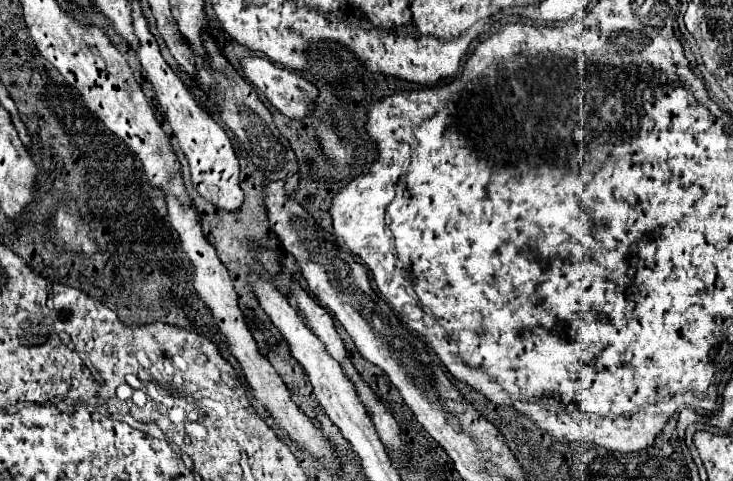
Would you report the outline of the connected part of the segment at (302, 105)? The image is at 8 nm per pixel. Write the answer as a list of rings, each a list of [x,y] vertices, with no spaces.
[[[243,57],[241,59],[241,67],[243,67],[243,75],[245,79],[259,89],[273,107],[277,107],[283,115],[293,117],[293,119],[301,119],[307,115],[311,103],[317,97],[317,87],[313,83],[309,83],[305,77],[301,77],[299,73],[295,73],[293,69],[285,69],[281,65],[273,65],[271,61],[263,59],[263,57]]]

